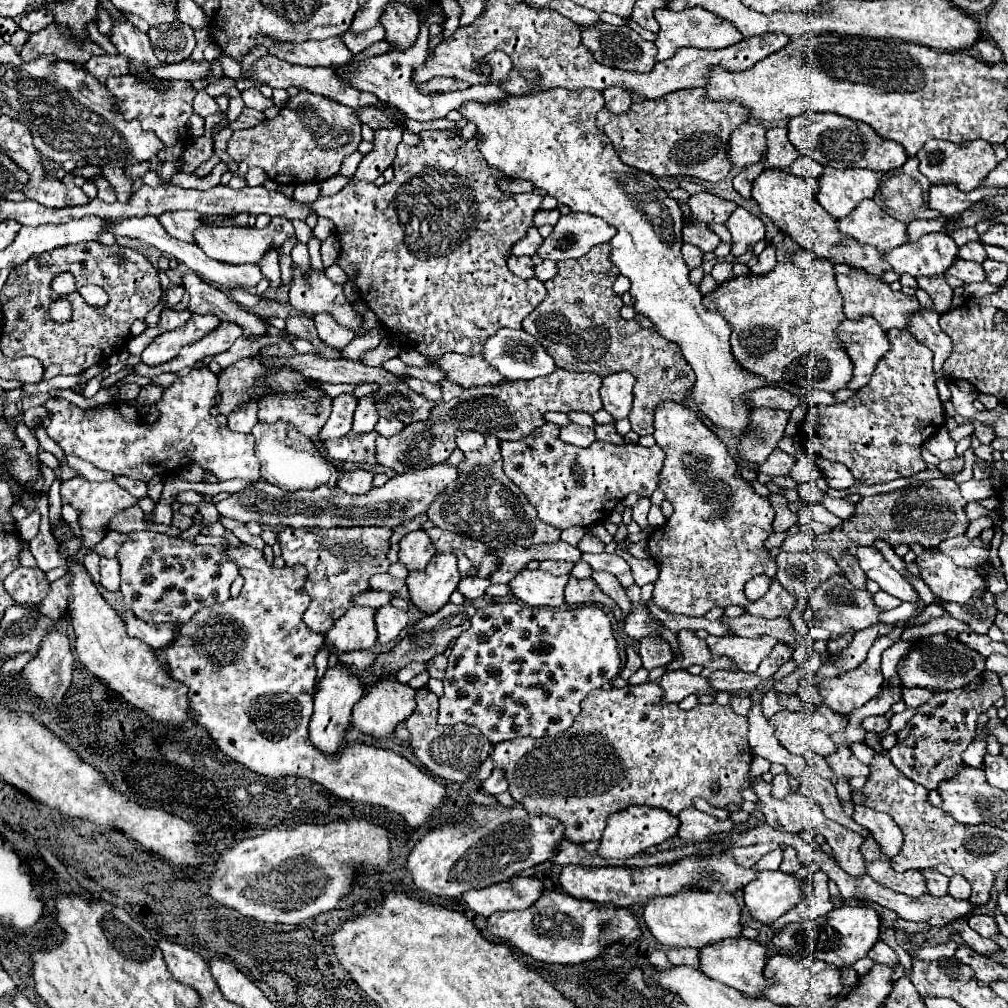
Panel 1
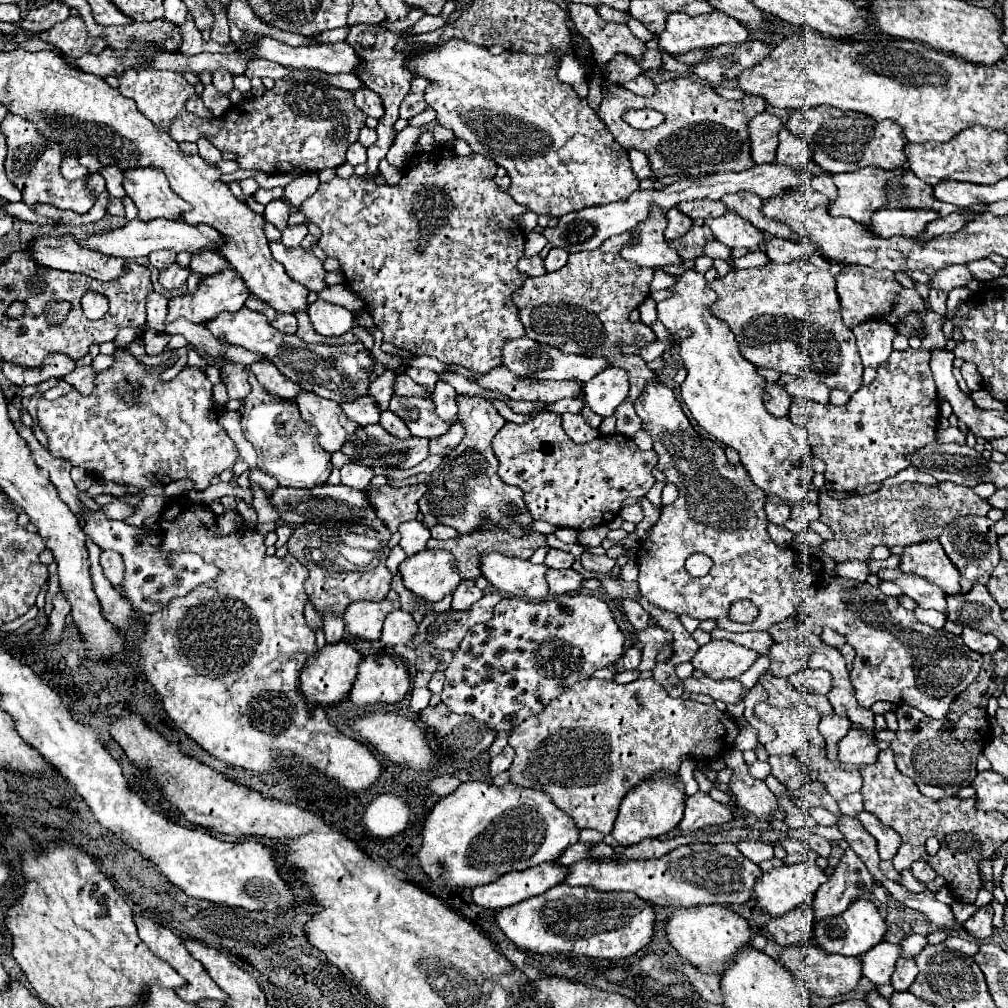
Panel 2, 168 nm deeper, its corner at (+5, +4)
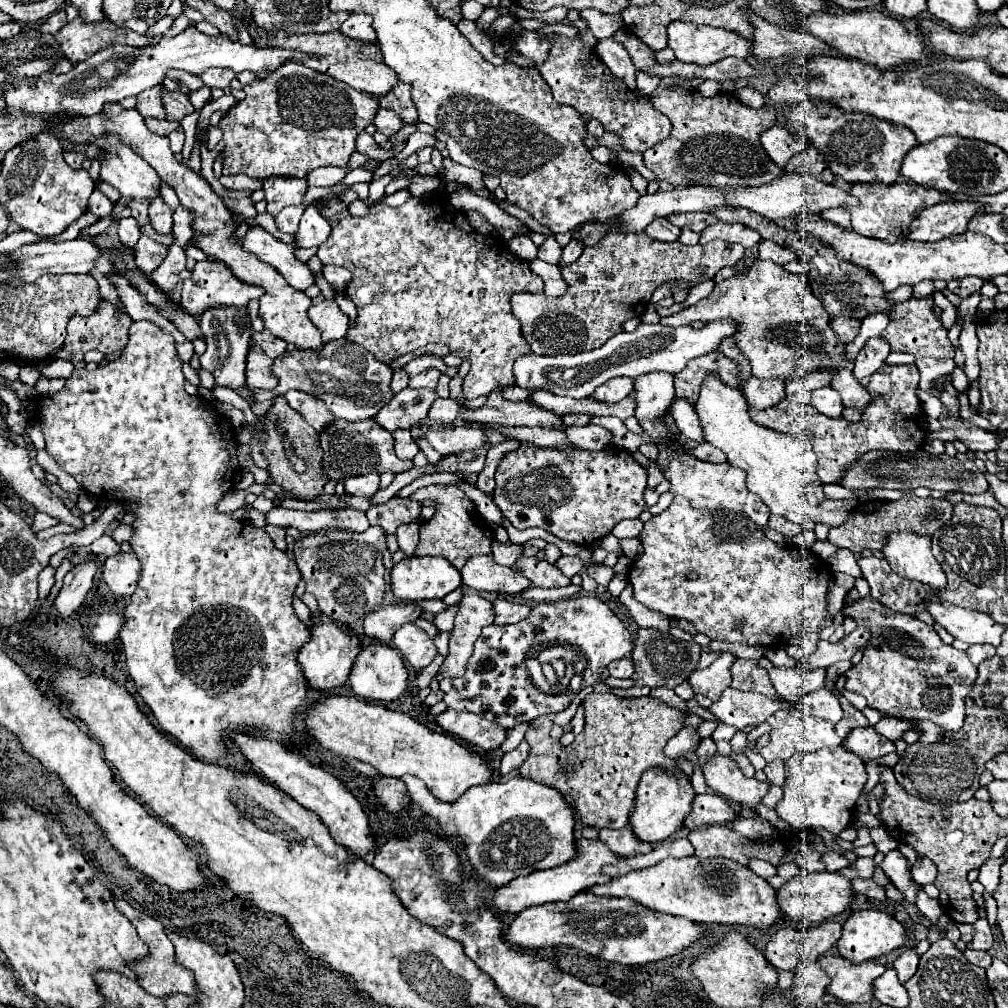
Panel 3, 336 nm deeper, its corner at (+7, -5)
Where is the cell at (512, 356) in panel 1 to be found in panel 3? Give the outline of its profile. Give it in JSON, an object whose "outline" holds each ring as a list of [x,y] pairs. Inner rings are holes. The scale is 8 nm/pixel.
{"outline":[[[720,320],[712,324],[704,324],[700,330],[692,326],[668,328],[662,324],[640,324],[634,332],[620,332],[610,338],[602,348],[580,352],[580,354],[560,354],[560,356],[538,356],[524,354],[514,362],[514,378],[516,386],[524,390],[548,390],[556,396],[570,398],[586,398],[606,380],[616,376],[638,378],[648,372],[670,372],[678,374],[688,360],[698,358],[702,354],[714,352],[722,338],[734,334],[732,320]]]}

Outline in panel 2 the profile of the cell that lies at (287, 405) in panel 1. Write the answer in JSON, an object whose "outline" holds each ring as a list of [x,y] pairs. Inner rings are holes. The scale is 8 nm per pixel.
{"outline":[[[254,361],[250,365],[250,371],[256,375],[256,379],[274,395],[280,395],[282,399],[294,401],[300,385],[296,385],[294,381],[290,381],[288,377],[284,377],[278,367],[274,367],[270,361]]]}

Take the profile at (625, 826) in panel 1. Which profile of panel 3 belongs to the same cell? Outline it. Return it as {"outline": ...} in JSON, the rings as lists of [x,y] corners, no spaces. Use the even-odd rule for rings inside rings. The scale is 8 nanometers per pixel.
{"outline":[[[660,768],[646,770],[642,774],[642,780],[638,784],[638,790],[636,790],[634,810],[628,818],[634,836],[640,838],[642,842],[650,842],[650,844],[666,840],[682,826],[686,814],[690,812],[694,796],[696,794],[692,790],[690,778],[682,770],[676,770],[676,772],[666,772]]]}

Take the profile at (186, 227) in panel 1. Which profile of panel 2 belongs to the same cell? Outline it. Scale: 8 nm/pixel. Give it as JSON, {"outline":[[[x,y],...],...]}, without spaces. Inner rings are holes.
{"outline":[[[126,169],[122,185],[126,195],[136,203],[138,217],[144,221],[156,217],[180,219],[190,209],[190,205],[170,189],[160,169]]]}

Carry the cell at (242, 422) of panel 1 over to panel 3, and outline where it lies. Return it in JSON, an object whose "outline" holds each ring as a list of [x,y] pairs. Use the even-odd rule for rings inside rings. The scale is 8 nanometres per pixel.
{"outline":[[[224,306],[220,310],[208,310],[208,314],[200,316],[200,328],[208,344],[206,352],[200,356],[202,368],[212,370],[216,386],[242,390],[246,386],[246,356],[252,344],[252,326],[246,308],[232,310],[230,306]]]}

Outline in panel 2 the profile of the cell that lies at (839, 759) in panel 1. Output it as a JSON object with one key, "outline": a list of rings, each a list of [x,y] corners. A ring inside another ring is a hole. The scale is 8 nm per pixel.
{"outline":[[[852,727],[838,745],[840,745],[838,759],[844,763],[854,763],[854,765],[874,763],[880,753],[876,739],[858,727]]]}

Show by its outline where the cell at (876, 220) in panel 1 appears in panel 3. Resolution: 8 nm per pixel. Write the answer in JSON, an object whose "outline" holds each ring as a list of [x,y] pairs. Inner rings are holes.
{"outline":[[[952,202],[934,204],[922,210],[910,224],[908,240],[936,242],[946,236],[956,236],[966,232],[968,220],[978,212],[976,202]]]}

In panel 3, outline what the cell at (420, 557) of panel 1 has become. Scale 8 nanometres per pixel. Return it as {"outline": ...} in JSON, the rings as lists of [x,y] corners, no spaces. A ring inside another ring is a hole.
{"outline":[[[410,522],[410,524],[398,526],[396,536],[398,536],[400,550],[406,554],[406,558],[412,558],[414,550],[416,550],[416,544],[418,544],[418,524]]]}

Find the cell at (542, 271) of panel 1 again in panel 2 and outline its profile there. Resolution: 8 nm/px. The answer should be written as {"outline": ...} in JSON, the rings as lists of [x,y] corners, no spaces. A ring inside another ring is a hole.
{"outline":[[[552,249],[550,253],[548,253],[548,257],[546,257],[546,261],[544,261],[544,265],[546,265],[546,269],[548,269],[548,273],[552,273],[552,271],[558,271],[558,269],[562,269],[562,265],[566,265],[566,261],[568,261],[568,251],[566,249]]]}

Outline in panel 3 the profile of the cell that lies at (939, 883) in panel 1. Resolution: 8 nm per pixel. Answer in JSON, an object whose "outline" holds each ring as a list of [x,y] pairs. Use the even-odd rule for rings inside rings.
{"outline":[[[918,858],[916,864],[912,866],[912,876],[920,886],[932,884],[936,878],[936,866],[928,858]]]}

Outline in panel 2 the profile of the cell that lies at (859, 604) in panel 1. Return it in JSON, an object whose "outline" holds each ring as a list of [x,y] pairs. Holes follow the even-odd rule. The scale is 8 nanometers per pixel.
{"outline":[[[836,579],[818,589],[812,605],[802,607],[798,617],[814,625],[832,627],[856,649],[850,679],[858,703],[866,709],[876,701],[894,705],[906,703],[928,717],[942,719],[950,713],[954,699],[974,681],[982,667],[982,655],[968,649],[962,637],[920,623],[896,597],[888,597],[868,583],[846,585],[846,579]]]}

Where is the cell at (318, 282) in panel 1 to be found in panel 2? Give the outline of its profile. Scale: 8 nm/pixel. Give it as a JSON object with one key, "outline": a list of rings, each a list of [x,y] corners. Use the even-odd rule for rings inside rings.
{"outline":[[[270,241],[270,251],[276,261],[280,261],[286,267],[286,273],[302,283],[306,289],[322,291],[326,289],[324,283],[324,267],[318,257],[312,255],[312,251],[306,251],[302,247],[286,247],[282,241]]]}

